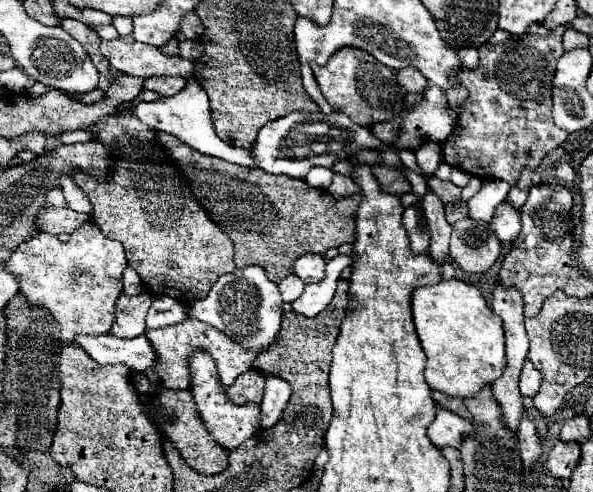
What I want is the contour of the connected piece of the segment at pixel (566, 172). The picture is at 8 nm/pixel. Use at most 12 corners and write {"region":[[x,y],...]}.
{"region":[[557,164],[555,174],[573,182],[577,172],[571,164]]}

